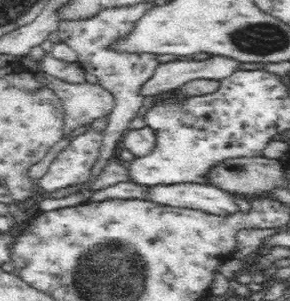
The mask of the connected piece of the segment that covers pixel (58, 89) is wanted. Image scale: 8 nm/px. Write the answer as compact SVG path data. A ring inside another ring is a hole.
M43 71L34 72L41 83L52 89L53 94L62 101L64 107L65 134L83 125L92 124L95 120L106 118L114 108L115 97L101 84L67 83Z

